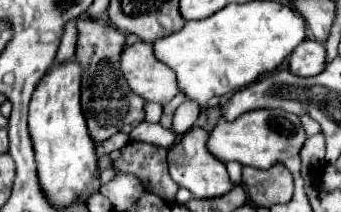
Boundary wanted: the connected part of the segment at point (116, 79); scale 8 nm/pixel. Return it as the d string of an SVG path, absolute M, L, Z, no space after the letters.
M88 16L76 18L78 28L78 44L76 44L76 60L82 64L82 110L86 116L88 132L94 142L108 140L118 130L130 130L132 122L144 120L144 100L134 96L130 88L126 88L126 80L122 80L122 72L118 70L118 52L122 52L126 40L122 32L102 18L92 20Z

